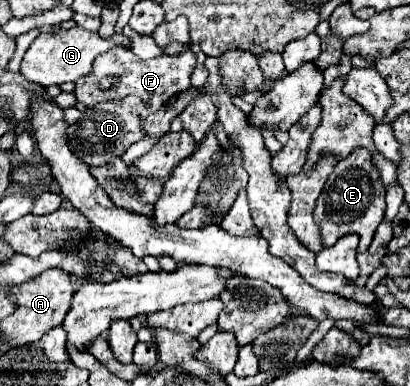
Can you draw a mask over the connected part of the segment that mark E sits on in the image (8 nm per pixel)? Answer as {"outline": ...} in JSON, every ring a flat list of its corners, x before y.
{"outline":[[357,148,347,158,339,160,331,176,317,198,313,218,321,228,323,246,335,244,345,234,359,236,357,252,365,252,373,240,377,226,385,216,385,186,379,182,379,172,371,164,371,154,365,148]]}

